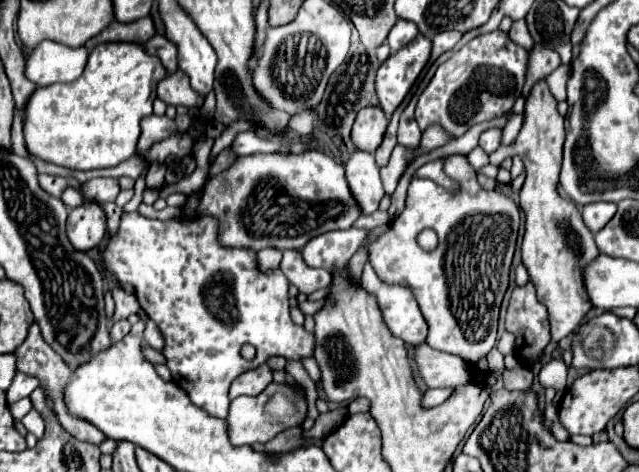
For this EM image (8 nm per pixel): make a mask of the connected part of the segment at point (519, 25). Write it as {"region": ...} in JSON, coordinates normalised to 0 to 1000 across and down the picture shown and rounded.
{"region":[[[818,38],[818,42],[803,47],[803,55],[800,55],[800,64],[793,68],[793,76],[797,76],[797,81],[806,89],[806,93],[818,97],[822,106],[828,106],[828,102],[834,97],[834,81],[831,81],[831,72],[828,72],[828,64],[825,64],[822,38]]]}

